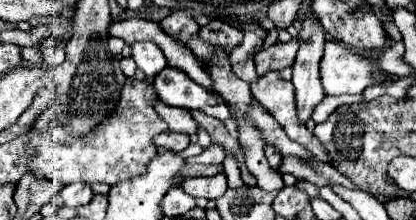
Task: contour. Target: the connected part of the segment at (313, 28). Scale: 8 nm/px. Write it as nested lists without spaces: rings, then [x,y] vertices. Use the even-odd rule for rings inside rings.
[[[305,19],[303,29],[299,33],[303,39],[297,59],[293,65],[293,85],[295,85],[295,103],[297,103],[297,117],[301,123],[307,123],[313,109],[325,97],[321,79],[319,79],[319,61],[323,55],[325,45],[325,31],[319,27],[317,19]]]

